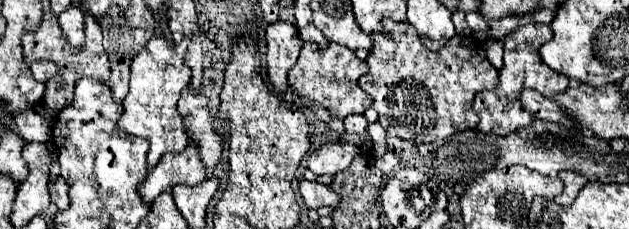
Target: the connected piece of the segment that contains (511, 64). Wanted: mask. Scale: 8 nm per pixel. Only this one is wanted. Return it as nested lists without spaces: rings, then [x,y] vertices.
[[[524,24],[504,38],[504,66],[500,70],[500,84],[494,90],[480,92],[472,104],[472,110],[480,118],[480,124],[476,126],[478,132],[494,134],[494,136],[508,136],[510,132],[522,126],[528,126],[532,122],[532,114],[526,112],[518,100],[524,88],[534,88],[548,98],[562,94],[568,88],[568,78],[548,68],[540,58],[538,48],[550,38],[552,38],[552,28],[546,24]]]

